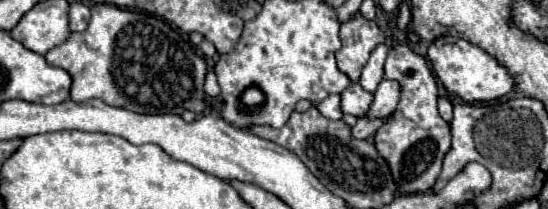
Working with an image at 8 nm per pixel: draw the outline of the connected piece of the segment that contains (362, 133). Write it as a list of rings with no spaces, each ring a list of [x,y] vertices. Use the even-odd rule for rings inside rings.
[[[360,118],[360,120],[352,126],[352,136],[354,136],[356,140],[368,140],[368,138],[378,130],[378,126],[384,124],[384,122],[386,122],[386,118],[384,118],[384,120],[368,120],[368,118]]]

